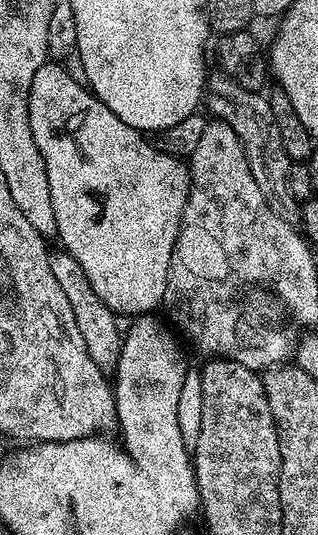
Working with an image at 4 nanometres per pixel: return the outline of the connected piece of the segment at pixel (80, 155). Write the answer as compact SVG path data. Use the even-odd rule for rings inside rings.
M48 62L33 74L33 86L29 86L29 126L33 126L33 142L37 142L37 150L41 150L41 158L45 158L45 174L49 174L49 198L53 198L53 218L57 218L57 240L62 247L77 262L81 262L81 270L89 277L89 286L97 290L97 298L109 306L109 310L120 317L134 318L156 311L155 307L163 304L163 295L167 289L167 279L171 269L171 259L175 243L179 237L179 227L183 225L183 211L185 202L191 193L191 173L188 165L178 156L170 156L155 148L154 143L144 133L139 132L133 126L125 126L105 102L95 97L90 88L82 86L70 78L64 65L59 62Z

